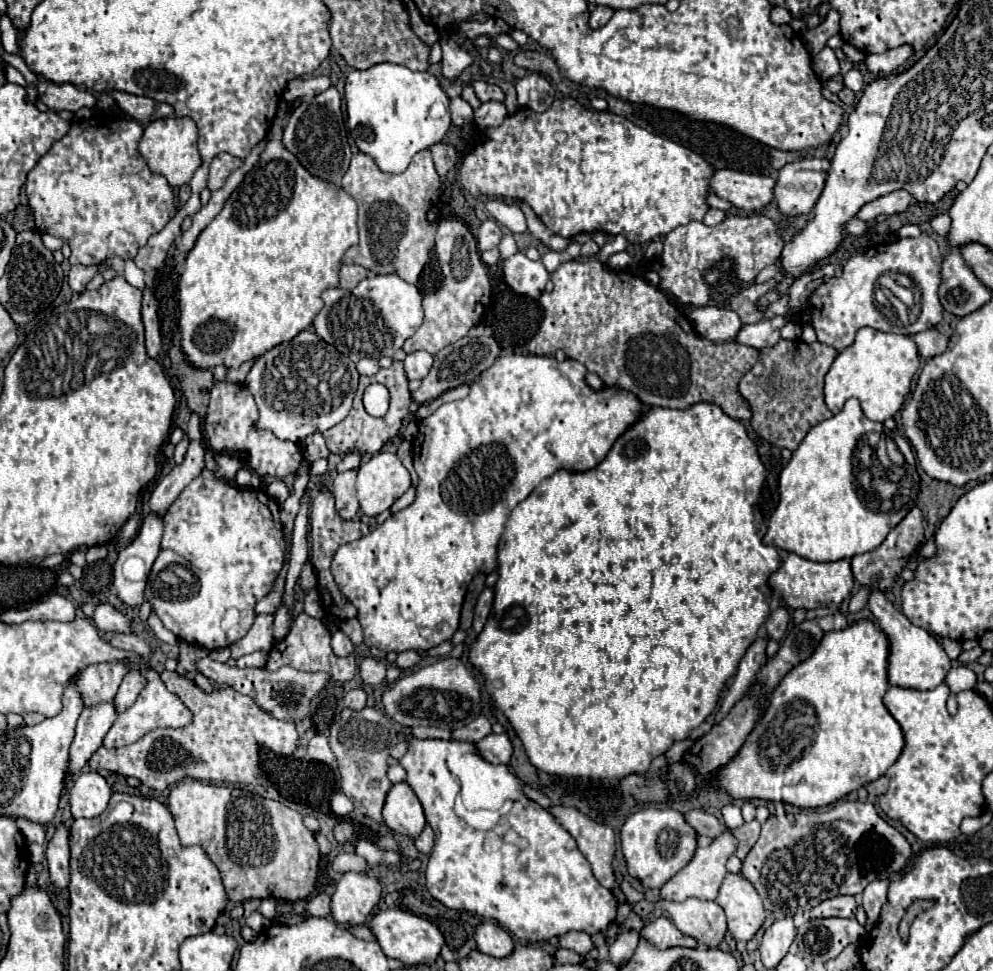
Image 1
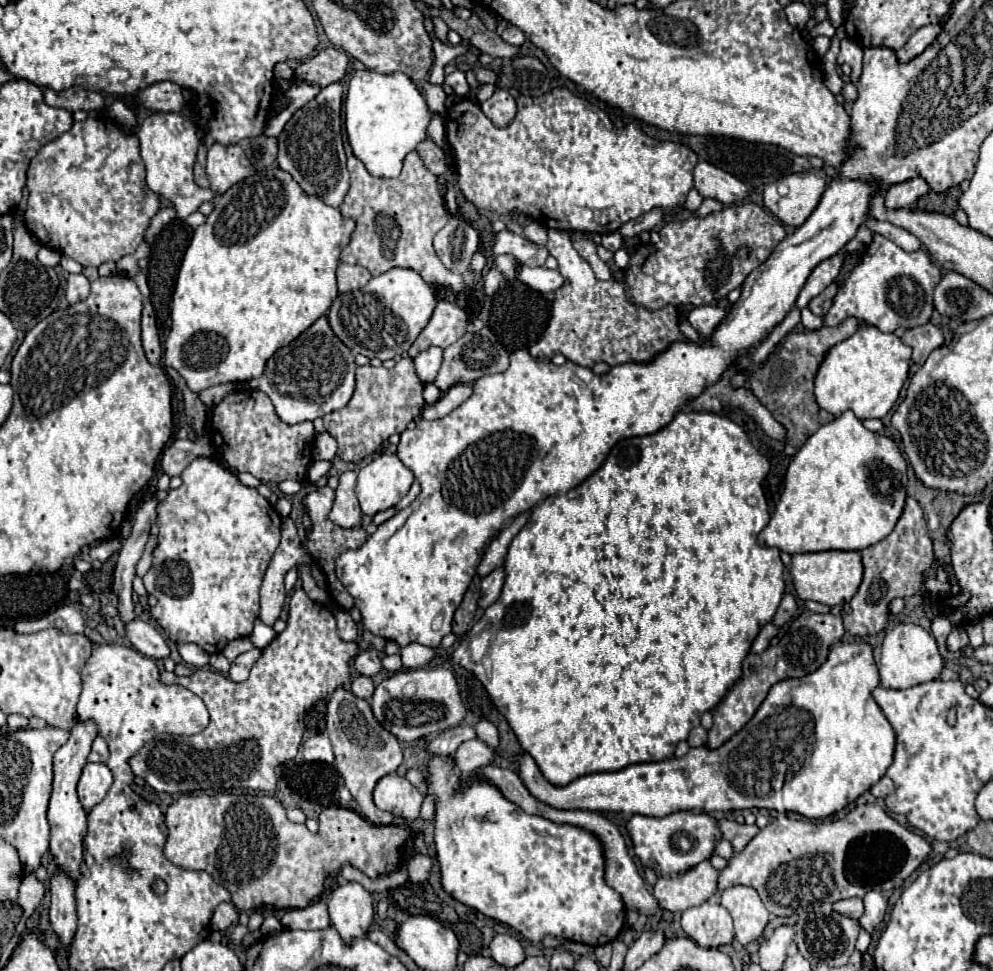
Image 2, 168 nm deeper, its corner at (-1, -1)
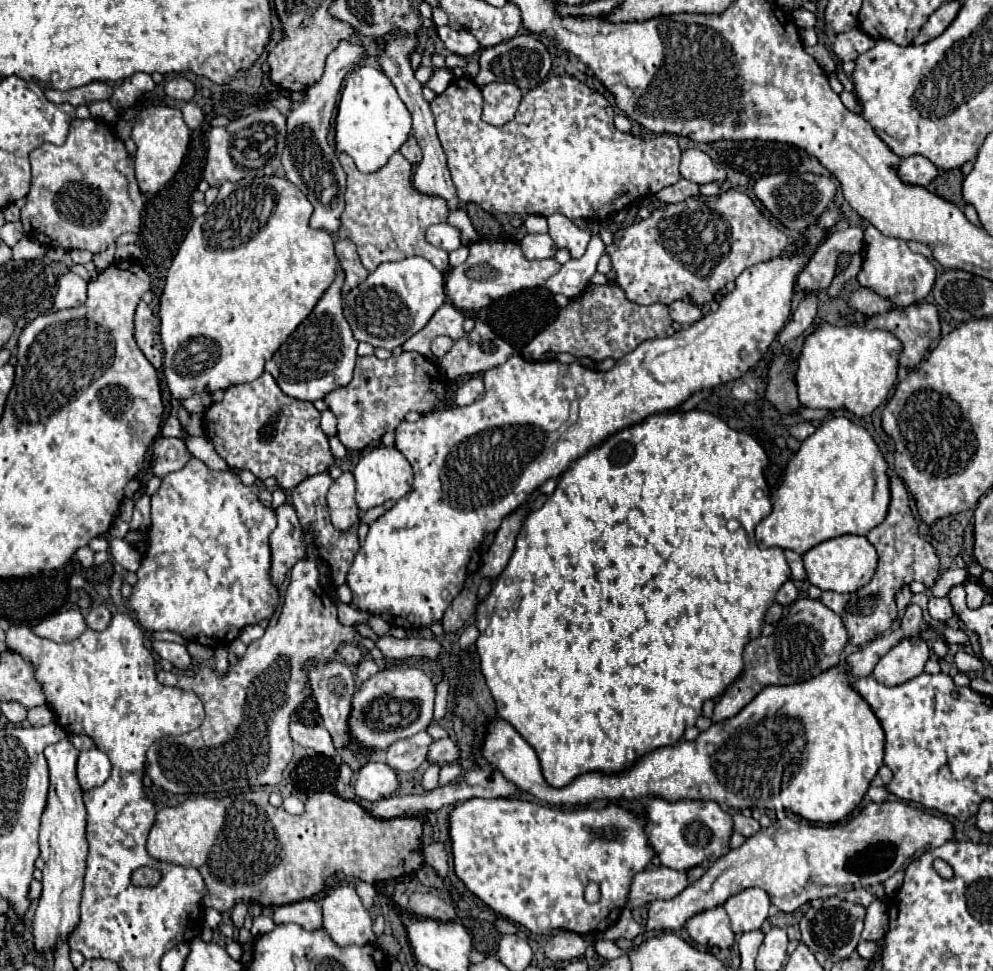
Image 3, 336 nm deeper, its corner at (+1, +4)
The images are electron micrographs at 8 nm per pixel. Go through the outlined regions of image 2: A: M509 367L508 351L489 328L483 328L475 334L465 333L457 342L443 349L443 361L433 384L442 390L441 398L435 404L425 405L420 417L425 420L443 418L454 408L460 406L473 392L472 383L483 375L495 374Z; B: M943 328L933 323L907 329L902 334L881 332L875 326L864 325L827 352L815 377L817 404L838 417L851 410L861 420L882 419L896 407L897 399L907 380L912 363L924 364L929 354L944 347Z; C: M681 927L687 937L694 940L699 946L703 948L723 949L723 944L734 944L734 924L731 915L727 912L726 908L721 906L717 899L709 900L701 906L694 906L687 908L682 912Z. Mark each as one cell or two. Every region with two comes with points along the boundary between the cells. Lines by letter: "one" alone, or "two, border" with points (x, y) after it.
A: two, border (471, 383), (457, 383), (443, 392)
B: two, border (901, 334), (900, 338), (911, 349), (912, 362)
C: one

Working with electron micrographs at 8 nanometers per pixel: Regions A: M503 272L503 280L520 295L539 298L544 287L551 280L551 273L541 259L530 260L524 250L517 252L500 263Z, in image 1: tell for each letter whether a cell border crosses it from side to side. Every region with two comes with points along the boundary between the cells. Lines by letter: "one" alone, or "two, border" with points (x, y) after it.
A: one

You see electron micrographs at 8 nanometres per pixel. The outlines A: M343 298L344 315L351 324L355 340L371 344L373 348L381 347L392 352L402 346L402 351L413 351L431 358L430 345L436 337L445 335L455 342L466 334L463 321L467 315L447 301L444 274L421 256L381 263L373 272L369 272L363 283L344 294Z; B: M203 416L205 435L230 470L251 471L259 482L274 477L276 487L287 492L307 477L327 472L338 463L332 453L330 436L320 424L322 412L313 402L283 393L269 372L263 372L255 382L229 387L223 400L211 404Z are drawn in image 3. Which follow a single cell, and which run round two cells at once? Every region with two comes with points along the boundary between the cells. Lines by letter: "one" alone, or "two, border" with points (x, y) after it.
A: two, border (446, 300), (429, 320), (402, 346)
B: one

